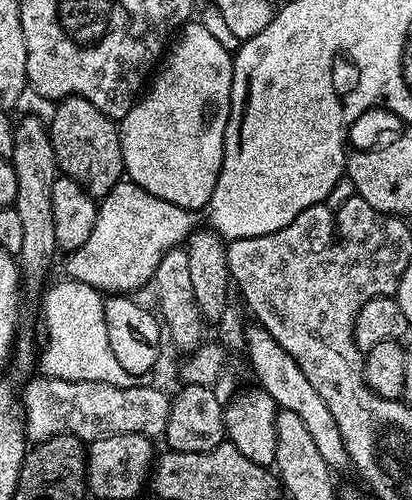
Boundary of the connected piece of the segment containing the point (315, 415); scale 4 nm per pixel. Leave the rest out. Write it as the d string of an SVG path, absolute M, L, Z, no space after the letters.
M261 325L253 326L245 328L244 355L245 358L250 358L250 367L254 370L255 377L258 378L255 379L257 386L267 391L278 409L296 413L296 417L300 417L300 421L304 421L312 441L316 441L316 450L320 453L320 457L324 457L324 461L331 469L349 468L351 462L348 457L348 449L344 449L344 437L340 437L340 428L336 426L328 405L324 405L324 401L320 401L320 393L316 393L316 389L312 389L308 377L304 377L300 365L296 365L296 361L292 361L289 353Z

